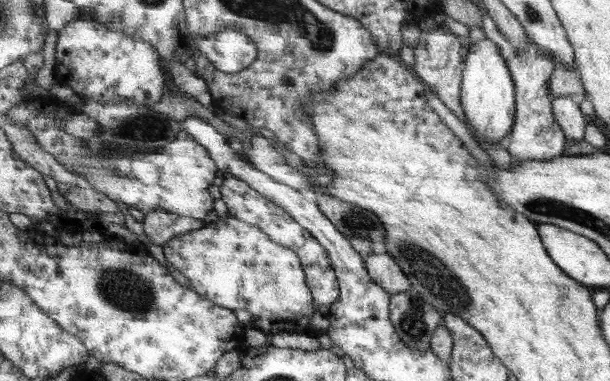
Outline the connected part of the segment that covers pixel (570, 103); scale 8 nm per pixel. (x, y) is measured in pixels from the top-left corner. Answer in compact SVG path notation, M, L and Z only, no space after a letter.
M568 95L554 98L554 114L558 124L566 132L567 139L584 140L590 119L583 114L579 103L575 103Z

